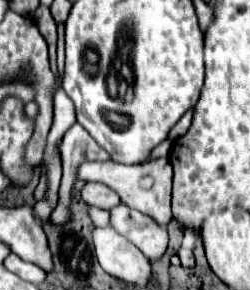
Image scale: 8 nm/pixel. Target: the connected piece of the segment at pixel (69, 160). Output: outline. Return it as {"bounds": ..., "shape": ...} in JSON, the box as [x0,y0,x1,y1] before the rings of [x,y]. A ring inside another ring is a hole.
{"bounds":[51,124,111,224],"shape":[[[73,124],[61,142],[61,156],[63,156],[63,180],[59,188],[59,204],[51,214],[51,220],[55,224],[63,222],[69,218],[69,196],[71,196],[71,186],[75,182],[75,164],[81,164],[83,160],[101,160],[107,162],[111,156],[81,128],[81,124]]]}

